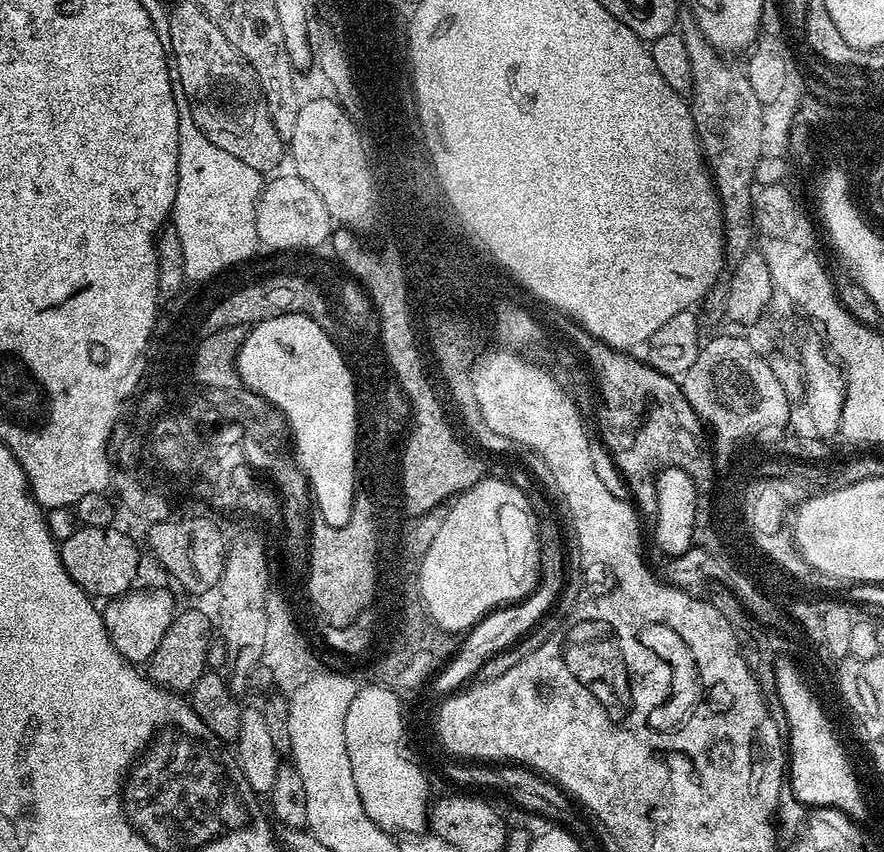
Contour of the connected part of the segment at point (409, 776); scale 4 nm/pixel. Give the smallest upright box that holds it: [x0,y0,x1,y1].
[346,684,430,834]

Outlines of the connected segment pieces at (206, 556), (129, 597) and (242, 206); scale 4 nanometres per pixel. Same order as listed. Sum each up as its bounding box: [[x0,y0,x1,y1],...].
[[147,516,226,592],[102,588,177,666],[170,78,266,281]]

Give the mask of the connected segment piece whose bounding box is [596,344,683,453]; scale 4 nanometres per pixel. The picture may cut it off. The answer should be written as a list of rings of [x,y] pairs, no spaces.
[[[608,345],[596,346],[596,374],[598,378],[598,390],[604,400],[604,407],[598,414],[599,439],[608,452],[620,448],[616,440],[628,432],[628,424],[636,420],[636,425],[641,426],[644,415],[648,409],[648,401],[657,404],[672,404],[683,397],[683,389],[677,379],[653,370],[648,376],[640,376],[640,372],[624,372],[624,368],[644,368],[646,364],[637,359],[635,355],[627,351],[611,348]]]

